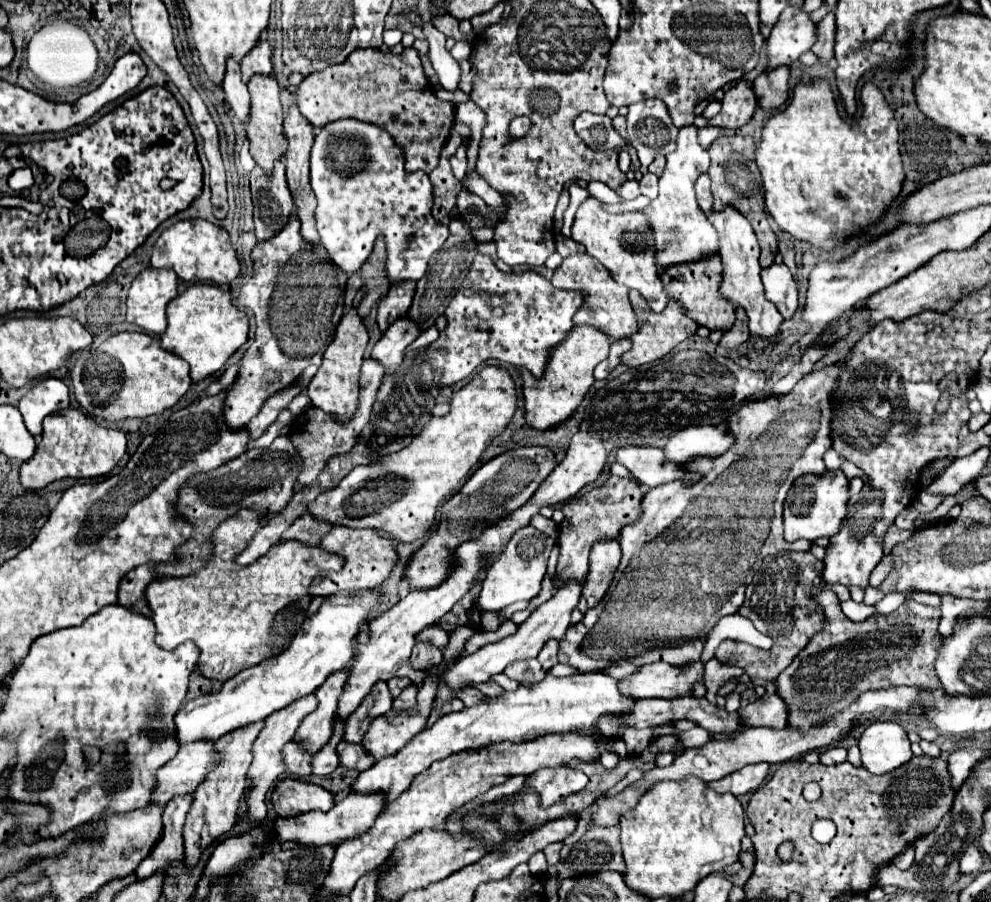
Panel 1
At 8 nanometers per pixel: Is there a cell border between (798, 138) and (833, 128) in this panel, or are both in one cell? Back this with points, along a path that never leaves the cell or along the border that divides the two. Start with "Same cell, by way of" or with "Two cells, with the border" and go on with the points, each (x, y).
Same cell, by way of (814, 124)

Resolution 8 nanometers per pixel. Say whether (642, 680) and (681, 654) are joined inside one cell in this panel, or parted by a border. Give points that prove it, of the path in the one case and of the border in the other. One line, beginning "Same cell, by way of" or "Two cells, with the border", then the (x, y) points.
Two cells, with the border (638, 668), (642, 667), (643, 665), (659, 661), (669, 663), (669, 665), (684, 667), (686, 664), (697, 662), (700, 660)

